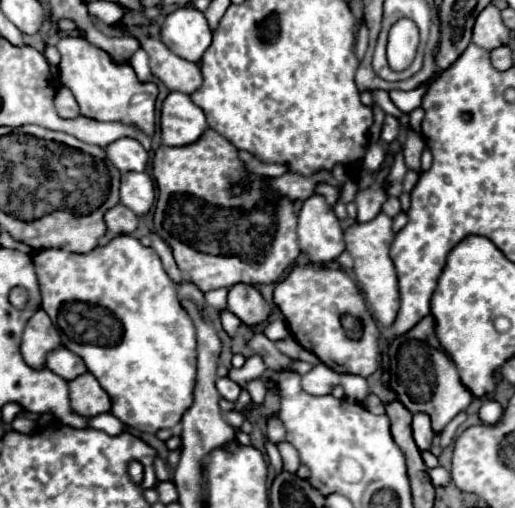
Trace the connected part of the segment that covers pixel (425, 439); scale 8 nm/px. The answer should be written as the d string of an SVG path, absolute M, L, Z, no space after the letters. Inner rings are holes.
M416 413L416 415L414 415L412 431L414 431L414 441L416 441L418 449L420 449L420 451L430 449L434 431L432 431L432 425L430 425L430 417L428 417L426 413Z

